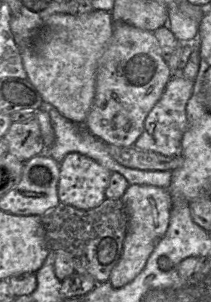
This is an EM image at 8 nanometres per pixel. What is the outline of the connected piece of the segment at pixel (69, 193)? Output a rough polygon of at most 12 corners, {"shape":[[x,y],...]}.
{"shape":[[68,153],[58,198],[80,210],[105,199],[111,172]]}

